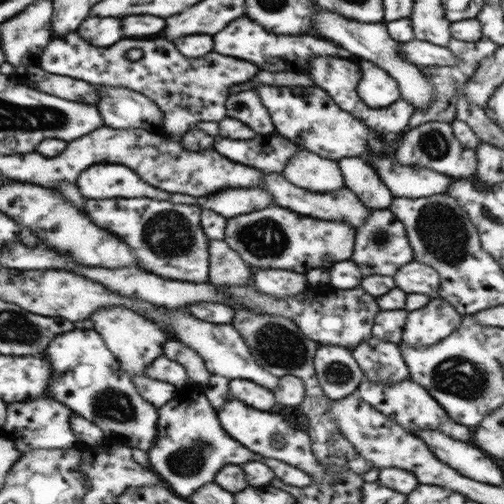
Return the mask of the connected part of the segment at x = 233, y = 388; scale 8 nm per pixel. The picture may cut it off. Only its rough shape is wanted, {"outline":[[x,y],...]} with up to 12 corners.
{"outline":[[229,380],[234,398],[268,412],[277,404],[271,390],[252,380]]}

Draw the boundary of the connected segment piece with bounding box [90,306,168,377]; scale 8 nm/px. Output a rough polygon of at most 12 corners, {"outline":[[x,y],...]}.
{"outline":[[129,308],[91,314],[121,368],[147,374],[162,356],[164,331]]}

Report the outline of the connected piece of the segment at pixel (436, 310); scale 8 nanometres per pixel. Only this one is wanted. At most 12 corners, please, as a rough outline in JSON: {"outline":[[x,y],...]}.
{"outline":[[436,297],[408,314],[402,343],[432,346],[464,318]]}

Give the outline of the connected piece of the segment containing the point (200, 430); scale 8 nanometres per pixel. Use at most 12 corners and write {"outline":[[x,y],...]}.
{"outline":[[202,389],[157,408],[150,468],[178,496],[224,464],[264,460],[230,438]]}

